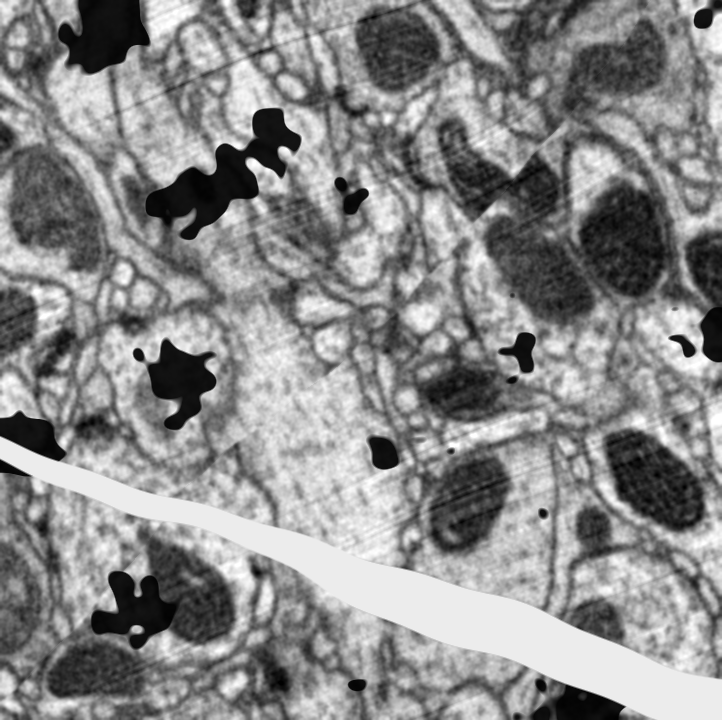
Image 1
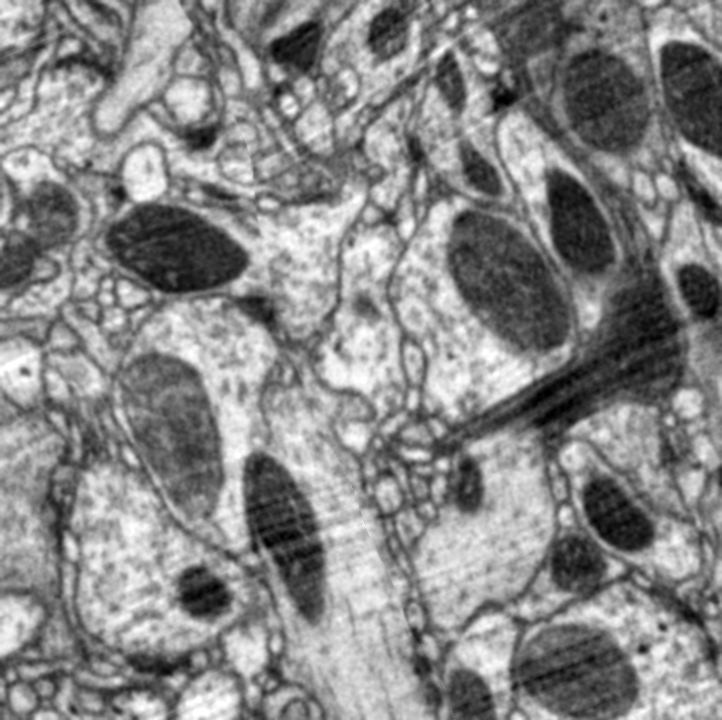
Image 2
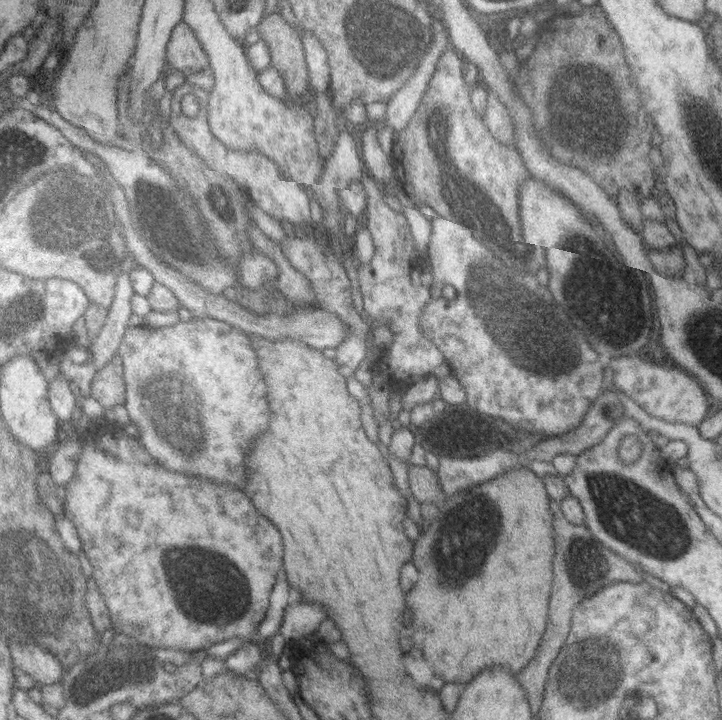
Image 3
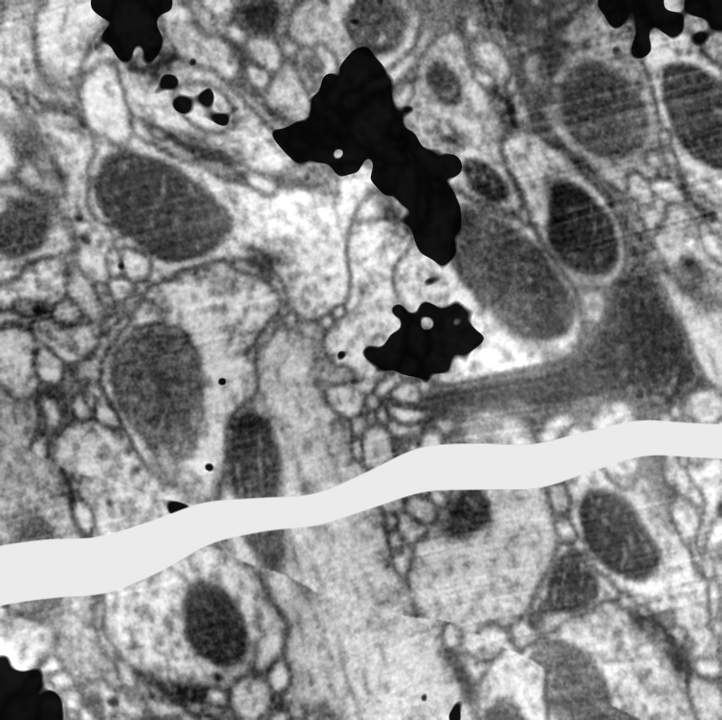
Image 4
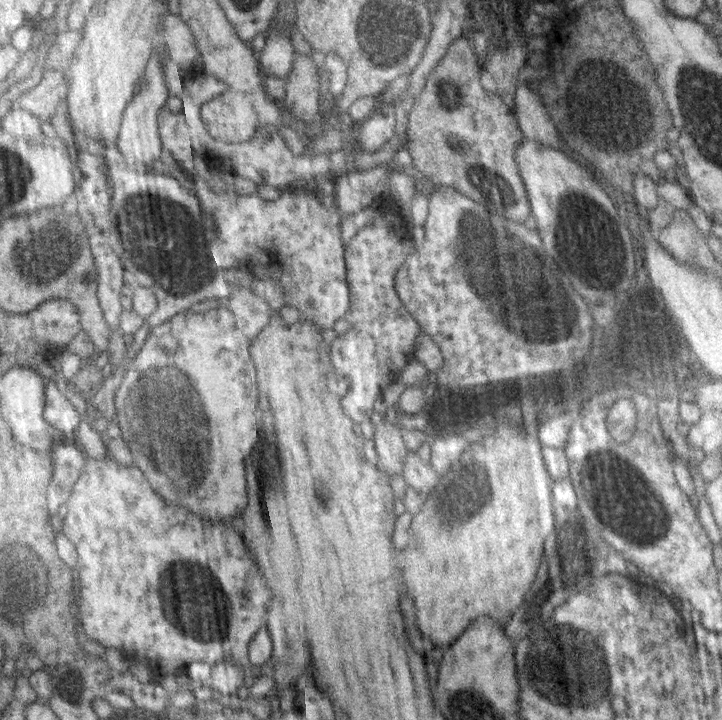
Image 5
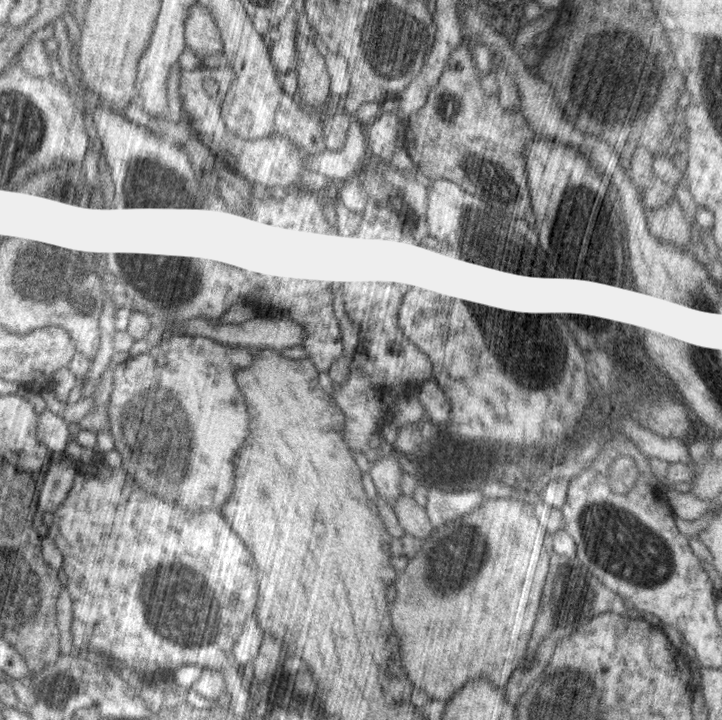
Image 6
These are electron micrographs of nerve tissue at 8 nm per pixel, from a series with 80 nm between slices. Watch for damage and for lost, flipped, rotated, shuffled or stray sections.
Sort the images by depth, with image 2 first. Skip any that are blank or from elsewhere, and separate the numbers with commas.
2, 4, 5, 6, 3, 1

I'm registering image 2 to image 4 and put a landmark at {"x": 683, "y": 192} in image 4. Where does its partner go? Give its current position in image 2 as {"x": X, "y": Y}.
{"x": 686, "y": 191}

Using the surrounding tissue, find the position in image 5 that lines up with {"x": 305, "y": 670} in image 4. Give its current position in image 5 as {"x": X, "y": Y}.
{"x": 285, "y": 647}

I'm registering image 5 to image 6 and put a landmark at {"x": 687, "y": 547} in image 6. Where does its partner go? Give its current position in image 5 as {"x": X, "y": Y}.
{"x": 689, "y": 498}

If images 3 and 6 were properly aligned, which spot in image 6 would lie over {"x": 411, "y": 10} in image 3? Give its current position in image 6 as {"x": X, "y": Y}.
{"x": 423, "y": 12}

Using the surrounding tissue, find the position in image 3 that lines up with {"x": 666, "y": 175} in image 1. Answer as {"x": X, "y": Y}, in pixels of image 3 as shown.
{"x": 629, "y": 238}

